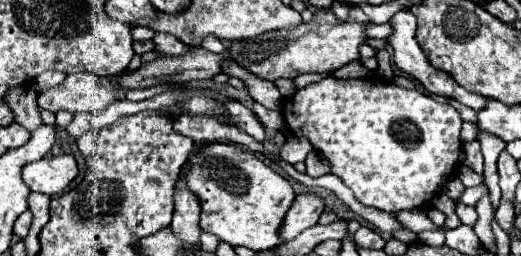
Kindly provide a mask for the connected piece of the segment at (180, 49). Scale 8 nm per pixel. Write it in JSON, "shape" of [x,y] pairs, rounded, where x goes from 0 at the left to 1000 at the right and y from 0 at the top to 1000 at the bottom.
{"shape":[[[299,129],[296,137],[296,176],[299,176],[299,207],[307,223],[322,223],[322,215],[334,215],[334,223],[349,223],[365,184],[353,176],[345,152],[322,137],[322,129]]]}

